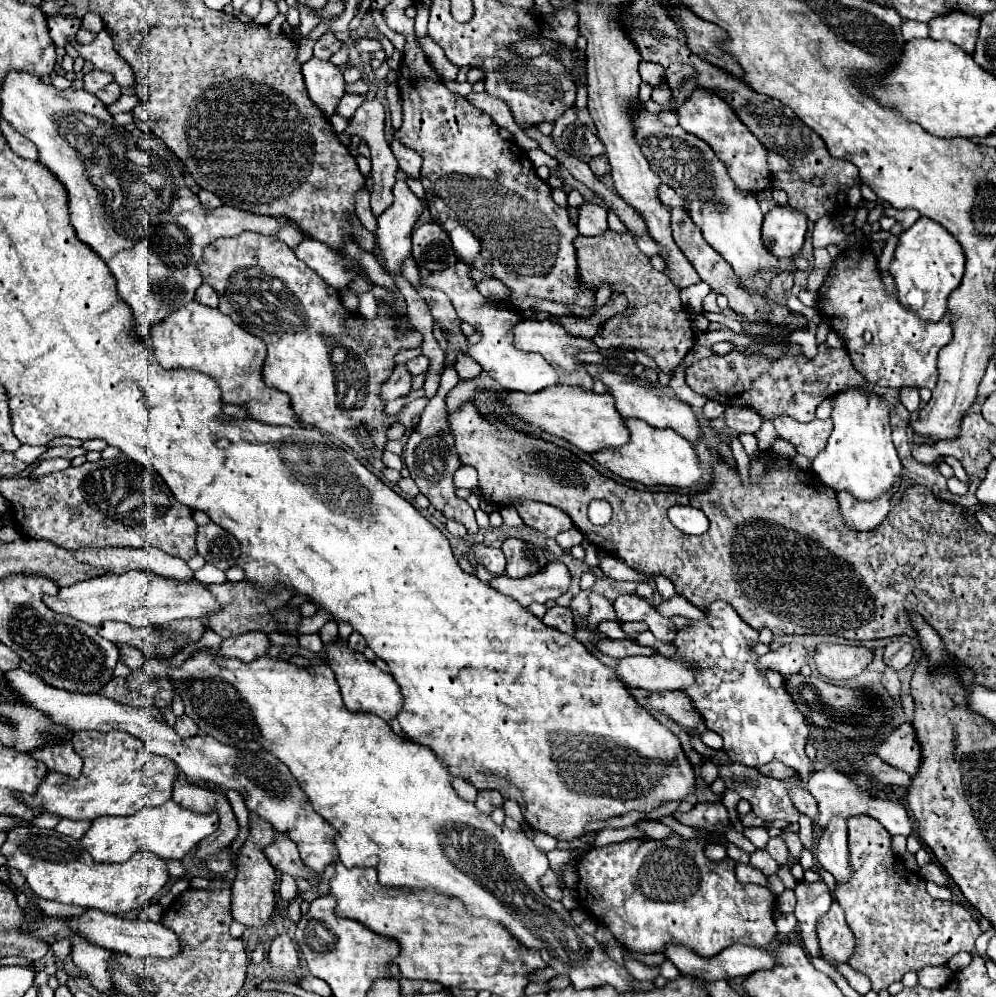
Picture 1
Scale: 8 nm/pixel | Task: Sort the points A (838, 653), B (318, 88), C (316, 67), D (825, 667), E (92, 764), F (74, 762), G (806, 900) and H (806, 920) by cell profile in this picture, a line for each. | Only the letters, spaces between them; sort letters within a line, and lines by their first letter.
A D
B C
E
F
G H

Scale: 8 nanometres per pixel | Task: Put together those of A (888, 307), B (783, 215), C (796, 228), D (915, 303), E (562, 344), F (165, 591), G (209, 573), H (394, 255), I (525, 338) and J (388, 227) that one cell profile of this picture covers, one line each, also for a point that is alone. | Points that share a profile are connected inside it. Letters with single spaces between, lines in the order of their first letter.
A
B C
D
E I
F
G
H J

